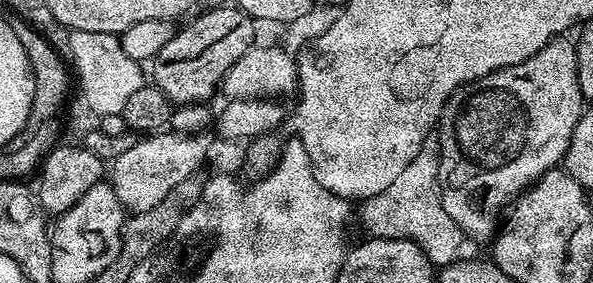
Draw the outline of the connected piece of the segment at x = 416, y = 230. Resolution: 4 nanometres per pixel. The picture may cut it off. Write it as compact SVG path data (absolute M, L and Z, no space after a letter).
M434 131L423 139L419 152L381 193L366 200L361 217L372 238L411 240L419 244L435 267L456 262L460 256L463 229L443 208L438 167L441 142Z

